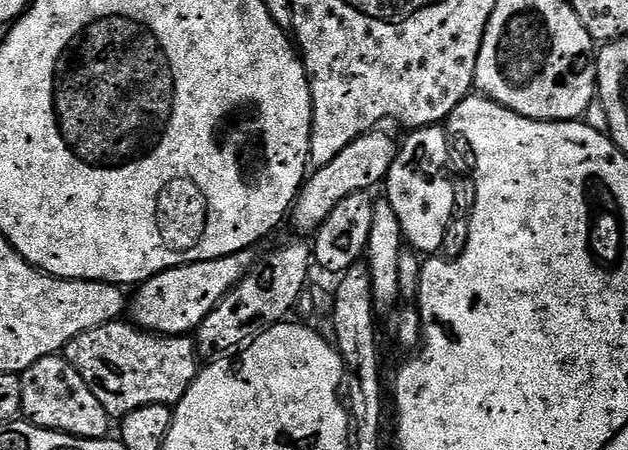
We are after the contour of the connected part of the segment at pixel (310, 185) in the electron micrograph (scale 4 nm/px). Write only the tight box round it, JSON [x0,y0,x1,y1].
[291,128,398,235]

